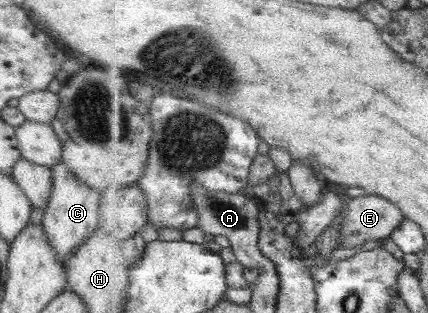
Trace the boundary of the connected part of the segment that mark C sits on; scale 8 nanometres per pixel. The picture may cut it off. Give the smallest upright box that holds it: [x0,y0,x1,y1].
[41,160,100,266]

